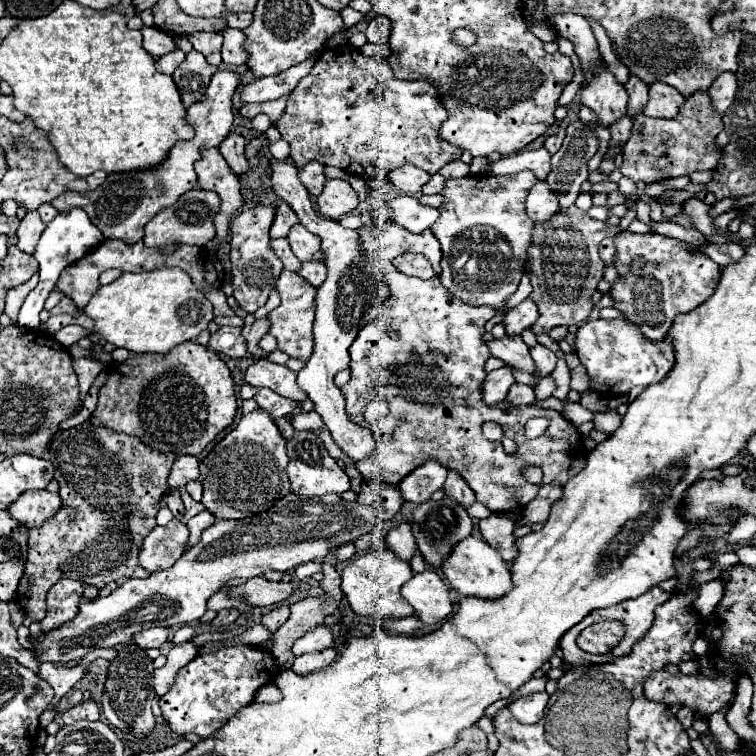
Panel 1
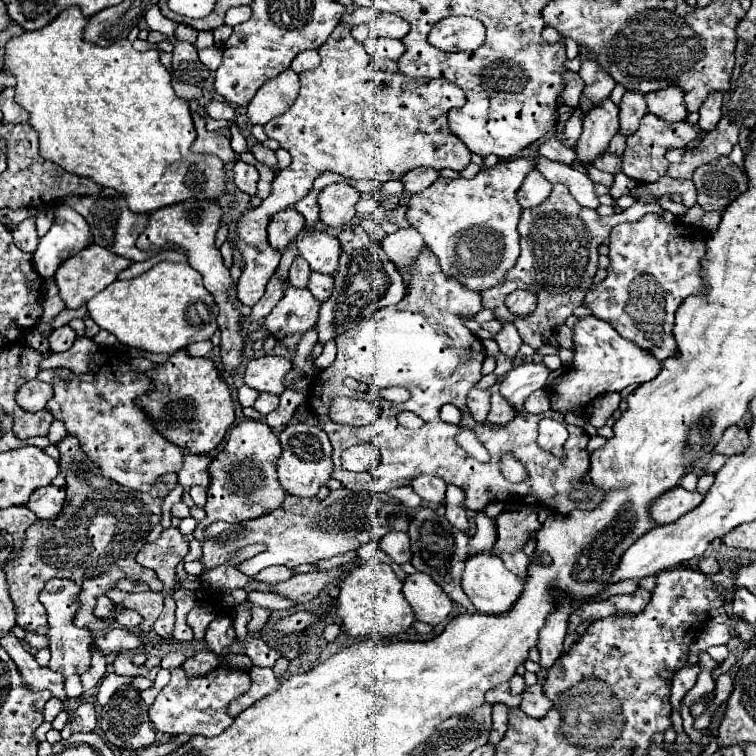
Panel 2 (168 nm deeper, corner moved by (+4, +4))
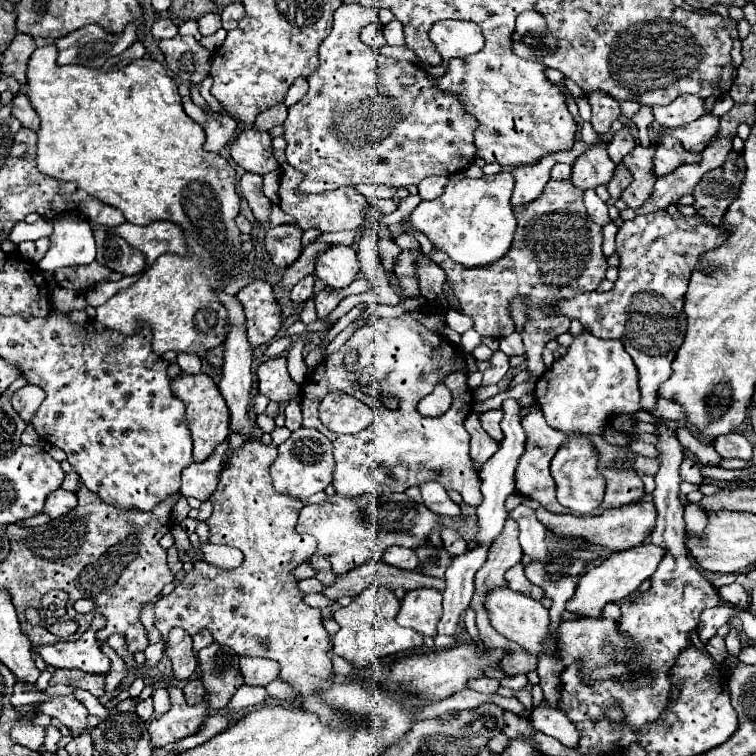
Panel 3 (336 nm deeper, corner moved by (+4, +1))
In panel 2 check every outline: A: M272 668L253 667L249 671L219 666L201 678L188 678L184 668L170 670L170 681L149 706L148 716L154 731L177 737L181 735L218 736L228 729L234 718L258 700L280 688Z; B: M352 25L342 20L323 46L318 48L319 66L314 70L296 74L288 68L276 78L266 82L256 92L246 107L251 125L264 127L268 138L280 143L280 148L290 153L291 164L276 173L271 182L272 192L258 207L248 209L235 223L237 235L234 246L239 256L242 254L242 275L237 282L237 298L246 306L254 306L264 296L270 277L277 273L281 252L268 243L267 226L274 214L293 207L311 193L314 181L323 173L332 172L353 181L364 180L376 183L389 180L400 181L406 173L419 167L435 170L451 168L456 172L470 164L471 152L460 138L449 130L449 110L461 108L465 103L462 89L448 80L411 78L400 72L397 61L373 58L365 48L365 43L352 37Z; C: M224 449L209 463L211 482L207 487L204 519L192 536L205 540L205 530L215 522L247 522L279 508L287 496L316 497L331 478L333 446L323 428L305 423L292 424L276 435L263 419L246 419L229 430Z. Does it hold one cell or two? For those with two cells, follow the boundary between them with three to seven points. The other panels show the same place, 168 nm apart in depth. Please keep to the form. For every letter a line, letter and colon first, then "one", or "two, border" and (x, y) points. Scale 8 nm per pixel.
A: two, border (249, 671), (249, 687), (245, 692), (236, 696), (226, 707), (226, 711), (233, 718)
B: two, border (299, 75), (298, 92), (291, 105), (283, 113), (273, 117), (262, 126)
C: two, border (279, 435), (281, 451), (275, 462), (275, 471), (279, 484), (287, 493)

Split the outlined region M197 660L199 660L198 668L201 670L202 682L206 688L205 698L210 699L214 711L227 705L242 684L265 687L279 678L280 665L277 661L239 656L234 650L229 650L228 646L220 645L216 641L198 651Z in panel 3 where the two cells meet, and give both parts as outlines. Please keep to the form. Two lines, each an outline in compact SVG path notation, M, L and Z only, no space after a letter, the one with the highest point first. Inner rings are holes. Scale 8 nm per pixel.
M214 641L198 651L198 668L206 688L205 698L210 699L213 710L218 710L230 702L232 696L244 682L239 665L239 655L228 646Z
M239 656L239 665L247 685L265 687L279 678L280 665L273 659Z

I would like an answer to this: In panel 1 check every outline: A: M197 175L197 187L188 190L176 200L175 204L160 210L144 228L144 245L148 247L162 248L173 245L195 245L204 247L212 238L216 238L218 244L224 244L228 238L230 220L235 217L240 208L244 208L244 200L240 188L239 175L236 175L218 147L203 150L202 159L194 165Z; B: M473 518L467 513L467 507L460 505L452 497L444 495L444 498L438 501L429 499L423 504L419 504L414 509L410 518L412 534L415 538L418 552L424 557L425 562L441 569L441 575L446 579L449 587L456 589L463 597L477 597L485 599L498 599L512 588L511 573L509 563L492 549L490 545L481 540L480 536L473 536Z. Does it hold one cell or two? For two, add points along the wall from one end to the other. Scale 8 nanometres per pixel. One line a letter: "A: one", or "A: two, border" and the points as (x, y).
A: two, border (197, 187), (213, 191), (220, 200), (218, 212), (214, 217), (215, 237)
B: two, border (471, 535), (462, 538), (451, 548), (440, 567)

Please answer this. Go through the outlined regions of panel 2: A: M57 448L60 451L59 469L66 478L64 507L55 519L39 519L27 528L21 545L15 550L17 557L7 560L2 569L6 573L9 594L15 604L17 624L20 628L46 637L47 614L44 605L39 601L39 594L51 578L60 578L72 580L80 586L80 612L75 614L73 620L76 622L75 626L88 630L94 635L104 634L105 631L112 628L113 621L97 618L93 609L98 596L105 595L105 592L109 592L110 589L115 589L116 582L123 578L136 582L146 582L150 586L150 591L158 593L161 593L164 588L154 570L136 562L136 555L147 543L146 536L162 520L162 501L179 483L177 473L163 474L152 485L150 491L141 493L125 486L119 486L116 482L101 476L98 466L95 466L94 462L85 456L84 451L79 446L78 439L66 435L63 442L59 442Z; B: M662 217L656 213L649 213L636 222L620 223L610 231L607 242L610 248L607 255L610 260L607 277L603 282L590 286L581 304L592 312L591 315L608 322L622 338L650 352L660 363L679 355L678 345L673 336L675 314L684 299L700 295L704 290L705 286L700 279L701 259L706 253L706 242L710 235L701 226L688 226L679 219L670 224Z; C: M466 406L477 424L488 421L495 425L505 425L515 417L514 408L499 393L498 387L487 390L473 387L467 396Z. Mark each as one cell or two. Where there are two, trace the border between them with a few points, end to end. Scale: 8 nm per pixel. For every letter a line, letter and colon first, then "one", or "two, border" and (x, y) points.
A: one
B: one
C: two, border (492, 389), (490, 391), (490, 406), (486, 417), (487, 420)

